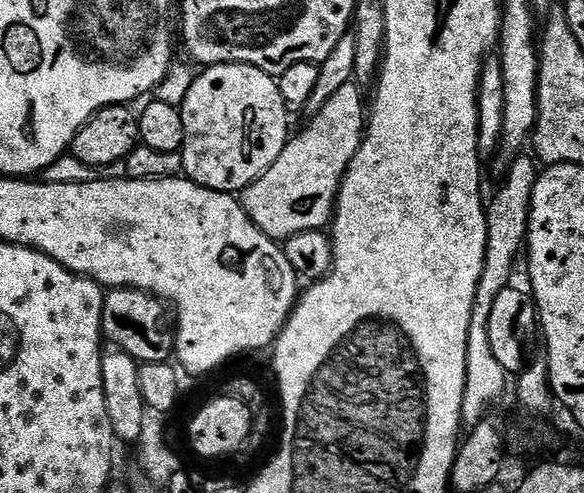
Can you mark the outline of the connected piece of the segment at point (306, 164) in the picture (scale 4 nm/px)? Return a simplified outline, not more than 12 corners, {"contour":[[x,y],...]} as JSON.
{"contour":[[340,88],[241,191],[265,236],[332,221],[363,142],[365,98]]}

